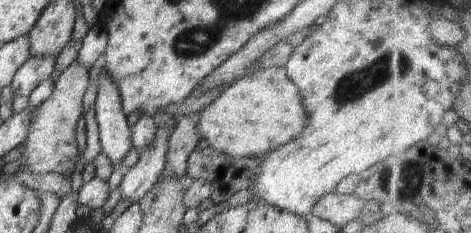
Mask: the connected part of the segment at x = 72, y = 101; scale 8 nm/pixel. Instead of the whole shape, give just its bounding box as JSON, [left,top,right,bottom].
[19,61,89,175]

